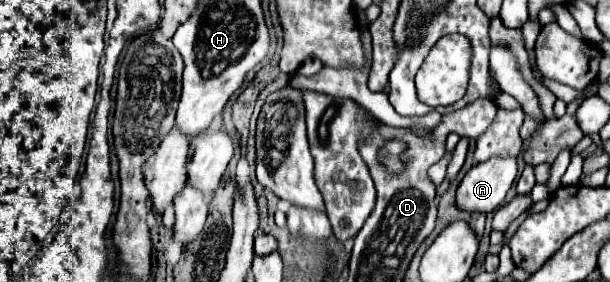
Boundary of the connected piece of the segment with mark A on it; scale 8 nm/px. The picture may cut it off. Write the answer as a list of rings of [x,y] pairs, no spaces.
[[[494,157],[474,165],[462,179],[456,191],[460,209],[472,213],[494,211],[506,197],[518,175],[516,157]]]

